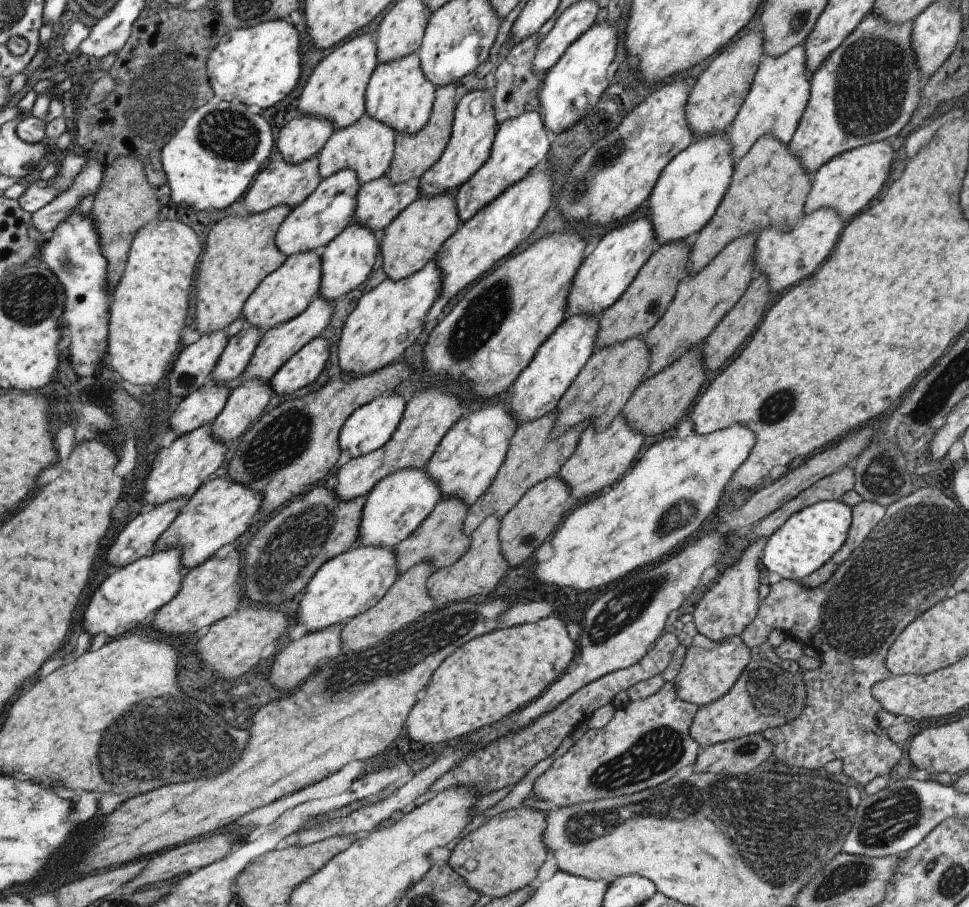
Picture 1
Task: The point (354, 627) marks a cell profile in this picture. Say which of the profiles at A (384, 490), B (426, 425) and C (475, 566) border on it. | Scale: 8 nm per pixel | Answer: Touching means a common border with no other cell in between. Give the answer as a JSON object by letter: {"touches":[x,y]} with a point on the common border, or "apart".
{"A":"apart","B":"apart","C":{"touches":[426,589]}}

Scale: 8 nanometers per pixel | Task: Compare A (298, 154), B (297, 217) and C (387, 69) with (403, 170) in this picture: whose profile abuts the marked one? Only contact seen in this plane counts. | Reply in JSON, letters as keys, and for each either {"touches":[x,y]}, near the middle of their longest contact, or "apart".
{"A":"apart","B":"apart","C":{"touches":[426,120]}}

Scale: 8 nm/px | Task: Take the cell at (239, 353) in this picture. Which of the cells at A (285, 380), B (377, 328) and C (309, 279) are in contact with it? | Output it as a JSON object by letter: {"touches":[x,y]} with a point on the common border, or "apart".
{"A":"apart","B":"apart","C":{"touches":[257,327]}}

